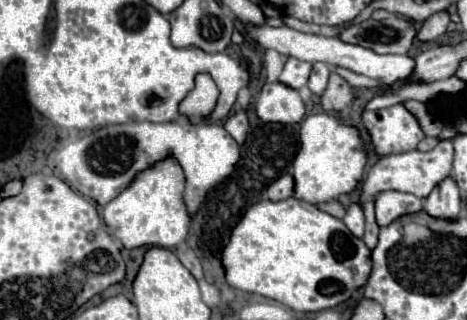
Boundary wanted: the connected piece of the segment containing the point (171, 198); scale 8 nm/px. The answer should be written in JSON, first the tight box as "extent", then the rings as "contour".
{"extent":[102,156,190,248],"contour":[[[166,156],[164,160],[152,164],[150,168],[138,172],[130,182],[130,186],[104,206],[102,216],[110,234],[114,234],[114,238],[118,238],[126,248],[180,246],[190,230],[190,212],[182,198],[184,184],[186,176],[174,156]]]}

